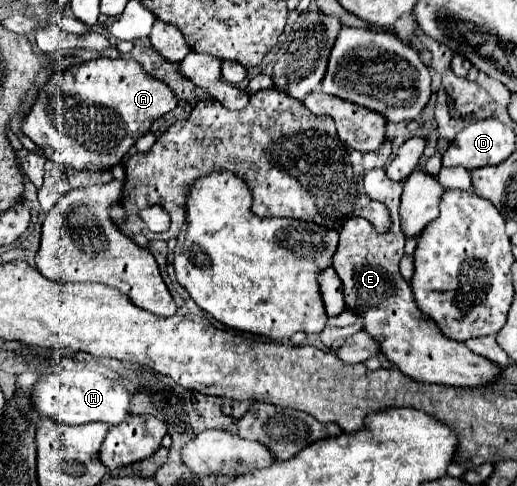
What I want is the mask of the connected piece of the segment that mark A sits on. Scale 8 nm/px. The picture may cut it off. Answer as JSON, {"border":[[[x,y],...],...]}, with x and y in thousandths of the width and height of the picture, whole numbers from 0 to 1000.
{"border":[[[120,117],[104,121],[101,167],[77,179],[58,233],[39,249],[43,274],[58,282],[74,302],[81,302],[85,319],[108,335],[170,352],[217,348],[224,335],[236,331],[236,323],[263,294],[263,286],[290,270],[294,253],[306,241],[340,220],[340,200],[333,183],[321,171],[282,154],[279,142],[255,121],[193,117],[139,138],[120,138],[120,126]]]}

